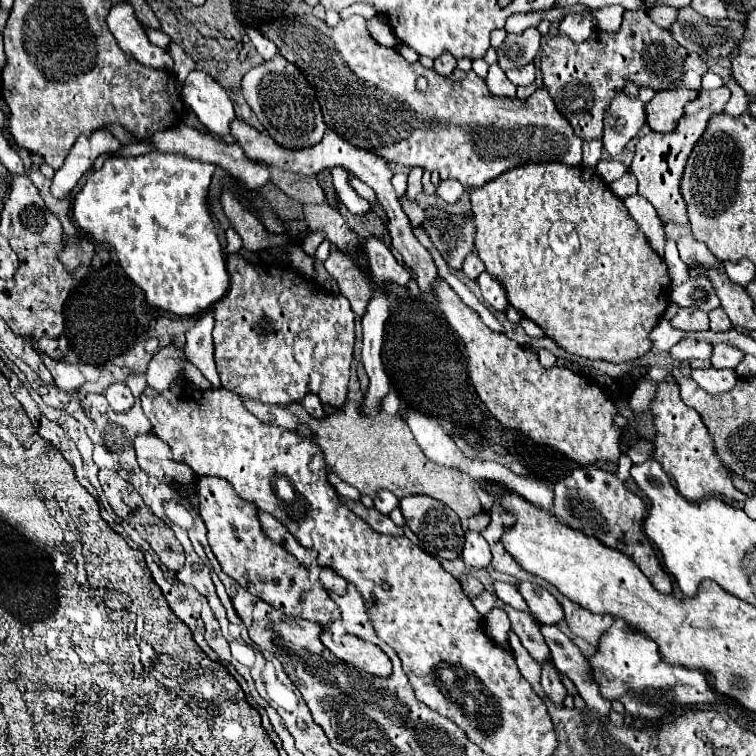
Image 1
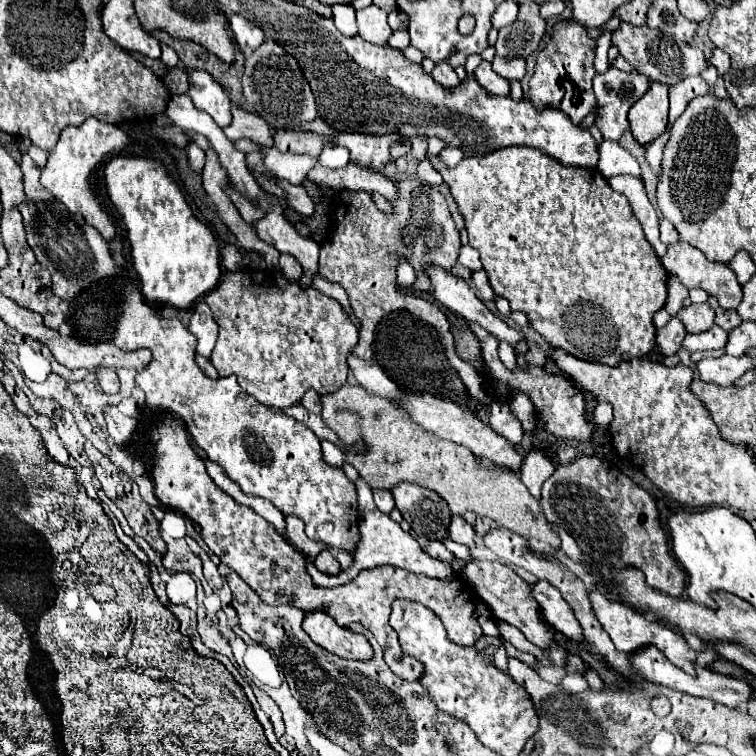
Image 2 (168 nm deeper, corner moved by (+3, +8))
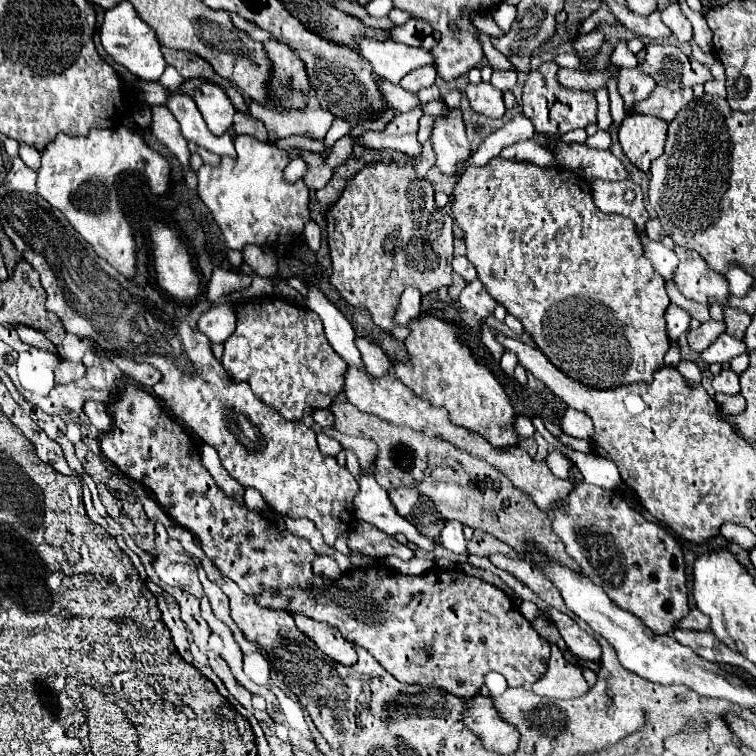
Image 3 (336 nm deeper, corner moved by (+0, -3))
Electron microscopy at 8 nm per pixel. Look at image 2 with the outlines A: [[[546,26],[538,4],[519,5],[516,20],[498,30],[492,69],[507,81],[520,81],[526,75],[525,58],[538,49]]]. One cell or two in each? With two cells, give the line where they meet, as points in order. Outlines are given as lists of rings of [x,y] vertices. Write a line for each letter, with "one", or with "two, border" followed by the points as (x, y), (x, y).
A: two, border (496, 55), (510, 57), (524, 58)

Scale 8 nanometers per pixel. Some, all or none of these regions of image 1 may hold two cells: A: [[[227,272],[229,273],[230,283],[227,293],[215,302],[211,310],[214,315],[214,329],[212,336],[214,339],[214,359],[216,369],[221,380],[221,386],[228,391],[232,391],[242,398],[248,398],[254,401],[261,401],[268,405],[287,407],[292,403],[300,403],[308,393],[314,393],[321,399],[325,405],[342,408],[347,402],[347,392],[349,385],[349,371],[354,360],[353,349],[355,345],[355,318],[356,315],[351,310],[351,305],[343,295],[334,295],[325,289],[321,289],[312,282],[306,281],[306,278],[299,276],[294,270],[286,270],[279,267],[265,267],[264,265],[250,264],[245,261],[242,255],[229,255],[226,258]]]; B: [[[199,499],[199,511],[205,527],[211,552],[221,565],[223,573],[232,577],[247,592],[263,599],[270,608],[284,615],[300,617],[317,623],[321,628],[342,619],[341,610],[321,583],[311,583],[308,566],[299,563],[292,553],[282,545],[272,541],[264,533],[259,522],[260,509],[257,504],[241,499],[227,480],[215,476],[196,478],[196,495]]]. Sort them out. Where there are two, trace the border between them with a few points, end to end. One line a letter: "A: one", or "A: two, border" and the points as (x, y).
A: one
B: one

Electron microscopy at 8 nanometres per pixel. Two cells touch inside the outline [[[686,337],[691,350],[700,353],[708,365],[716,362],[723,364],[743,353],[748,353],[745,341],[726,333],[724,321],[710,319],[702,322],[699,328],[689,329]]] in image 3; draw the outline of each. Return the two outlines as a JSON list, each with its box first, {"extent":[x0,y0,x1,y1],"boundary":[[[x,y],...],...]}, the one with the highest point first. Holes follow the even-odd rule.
[{"extent":[686,319,726,354],"boundary":[[[710,319],[707,322],[702,322],[699,328],[689,329],[686,337],[691,350],[701,354],[723,333],[726,333],[724,321]]]},{"extent":[701,333,748,365],"boundary":[[[727,333],[721,334],[714,344],[701,353],[702,359],[709,365],[713,363],[723,364],[733,358],[748,353],[745,341],[729,336]]]}]

